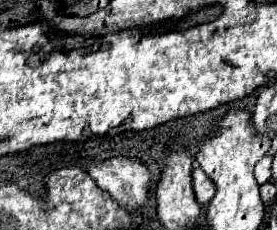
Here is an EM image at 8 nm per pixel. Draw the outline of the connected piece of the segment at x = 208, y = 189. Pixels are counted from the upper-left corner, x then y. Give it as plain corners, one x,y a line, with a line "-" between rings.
194,168
194,192
202,206
208,204
216,194
216,184
200,168

